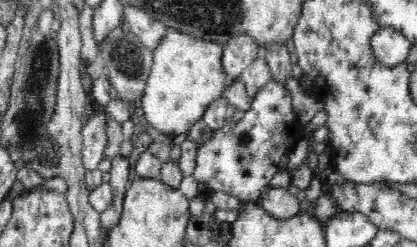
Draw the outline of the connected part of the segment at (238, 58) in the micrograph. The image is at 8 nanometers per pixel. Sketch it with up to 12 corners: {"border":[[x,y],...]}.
{"border":[[237,34],[223,45],[223,67],[231,81],[261,54],[257,41]]}

